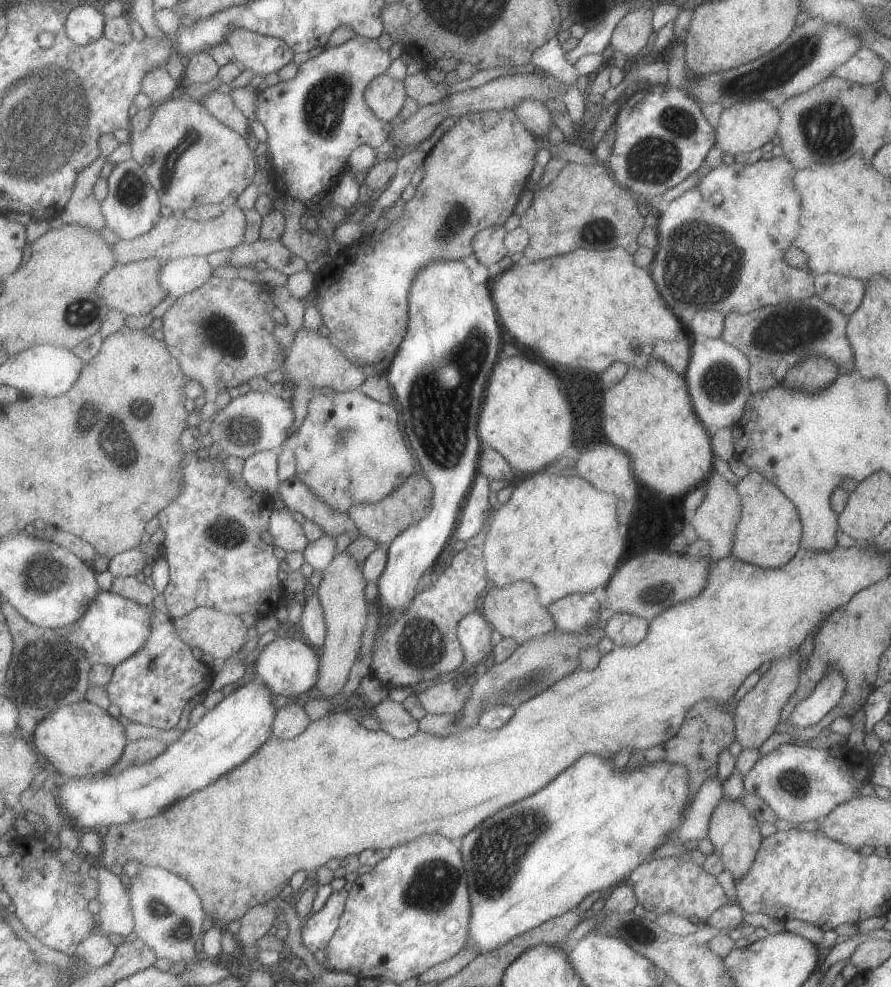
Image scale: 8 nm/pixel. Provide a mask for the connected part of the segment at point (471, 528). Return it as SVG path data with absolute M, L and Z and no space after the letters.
M481 472L476 477L474 488L463 508L463 514L457 528L456 534L460 540L472 540L474 536L478 536L486 528L485 524L490 518L493 506L492 500L490 500L490 496L492 496L490 482L491 480Z

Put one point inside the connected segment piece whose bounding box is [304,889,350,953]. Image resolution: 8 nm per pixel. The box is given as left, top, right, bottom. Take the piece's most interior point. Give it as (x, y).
(320, 929)

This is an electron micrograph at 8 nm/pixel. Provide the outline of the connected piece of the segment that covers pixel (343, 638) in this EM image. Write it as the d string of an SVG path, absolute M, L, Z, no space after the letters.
M340 553L325 572L322 586L317 590L325 606L329 626L329 635L321 650L321 680L317 684L320 696L341 696L346 684L350 682L352 668L360 658L369 606L366 596L369 579L366 578L364 567L365 563L358 563L350 553Z

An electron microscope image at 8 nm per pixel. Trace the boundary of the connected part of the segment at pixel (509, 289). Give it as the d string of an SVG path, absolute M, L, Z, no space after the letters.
M622 247L604 252L576 250L534 264L525 260L498 275L491 285L505 328L522 346L552 364L586 368L598 373L604 372L614 360L620 360L646 369L656 340L673 341L684 329L682 320L666 306L666 302L662 302L650 272L636 266L632 256Z

